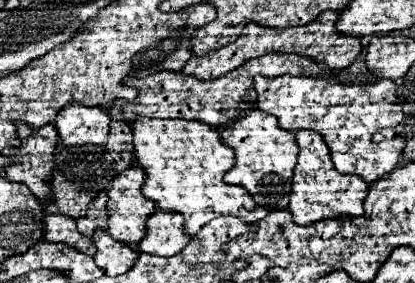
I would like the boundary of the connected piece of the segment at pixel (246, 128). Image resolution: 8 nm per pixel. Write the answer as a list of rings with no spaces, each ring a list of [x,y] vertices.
[[[253,110],[245,118],[233,122],[233,126],[225,126],[221,130],[221,138],[225,144],[229,144],[235,150],[235,164],[233,168],[225,174],[227,184],[243,186],[253,200],[271,210],[283,210],[289,204],[289,192],[291,192],[291,176],[293,168],[297,164],[297,142],[295,142],[295,132],[283,130],[277,122],[277,118]]]

